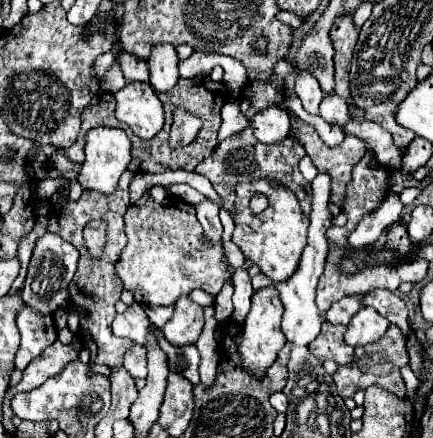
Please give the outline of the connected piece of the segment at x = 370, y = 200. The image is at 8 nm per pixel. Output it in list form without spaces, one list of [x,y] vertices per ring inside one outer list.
[[[366,153],[364,159],[356,165],[352,173],[352,183],[346,187],[342,213],[346,215],[344,227],[330,227],[326,237],[328,243],[336,243],[344,247],[348,243],[348,235],[358,225],[360,217],[374,211],[388,195],[388,169],[374,169],[376,159]]]

